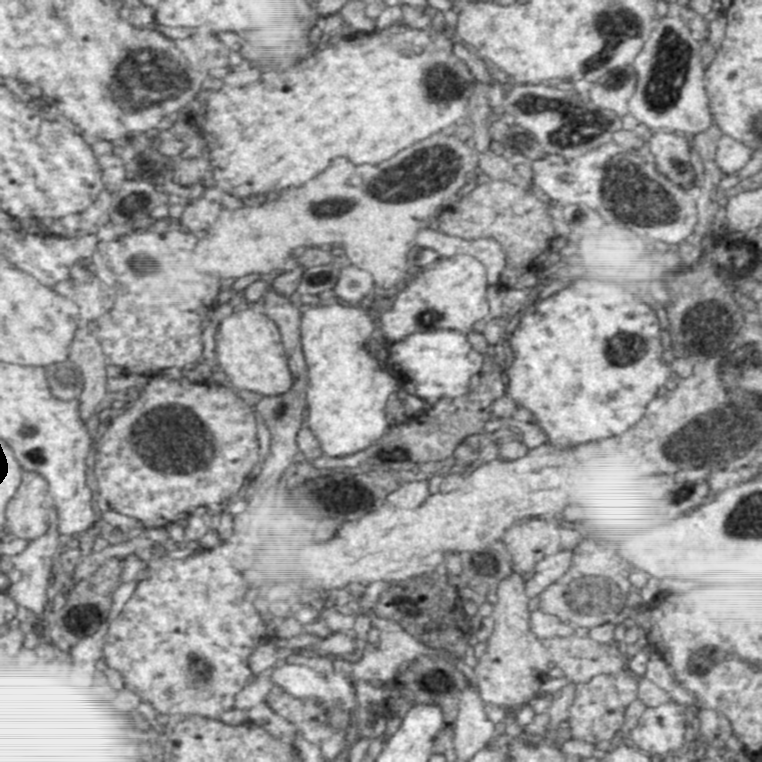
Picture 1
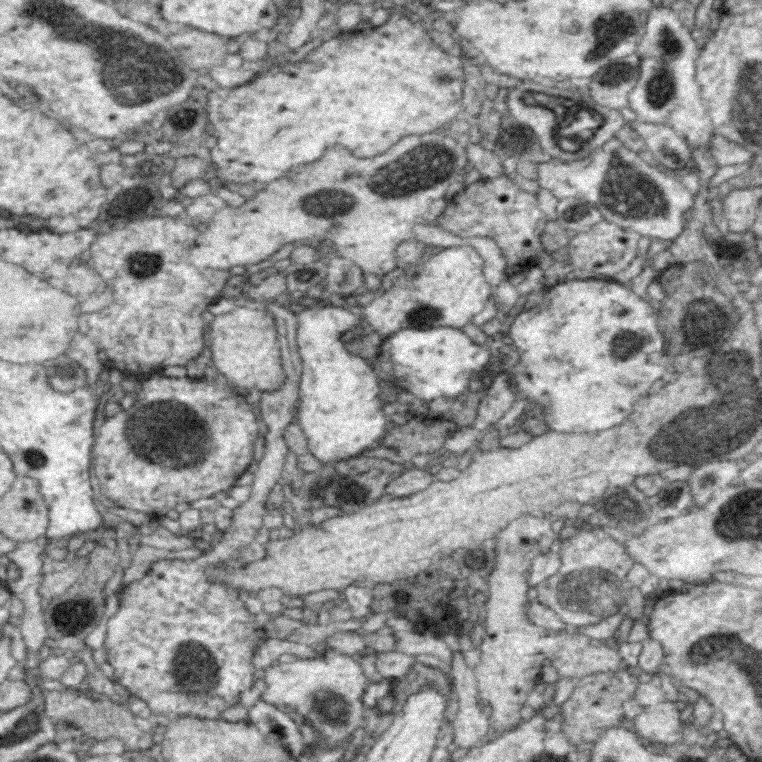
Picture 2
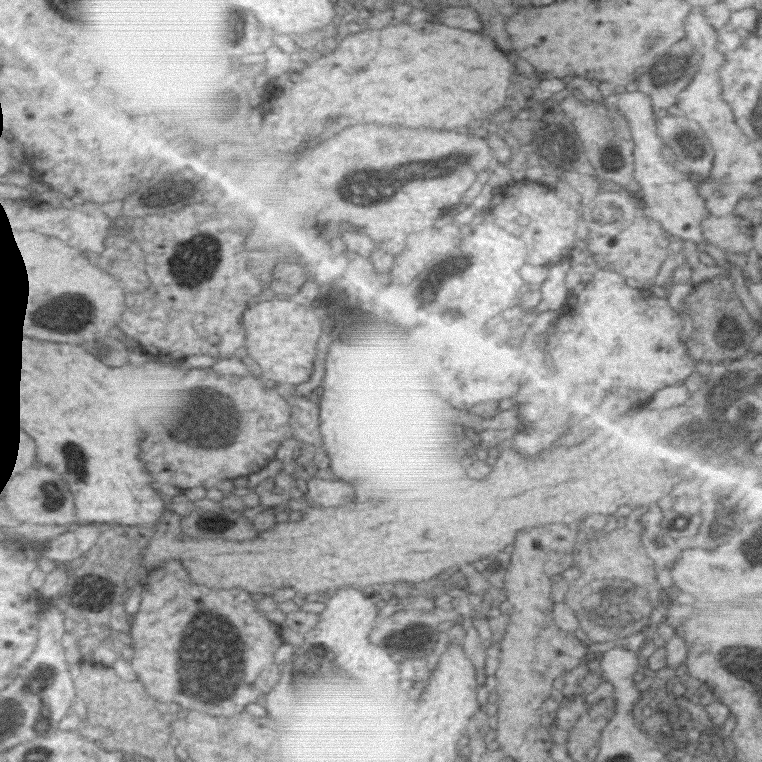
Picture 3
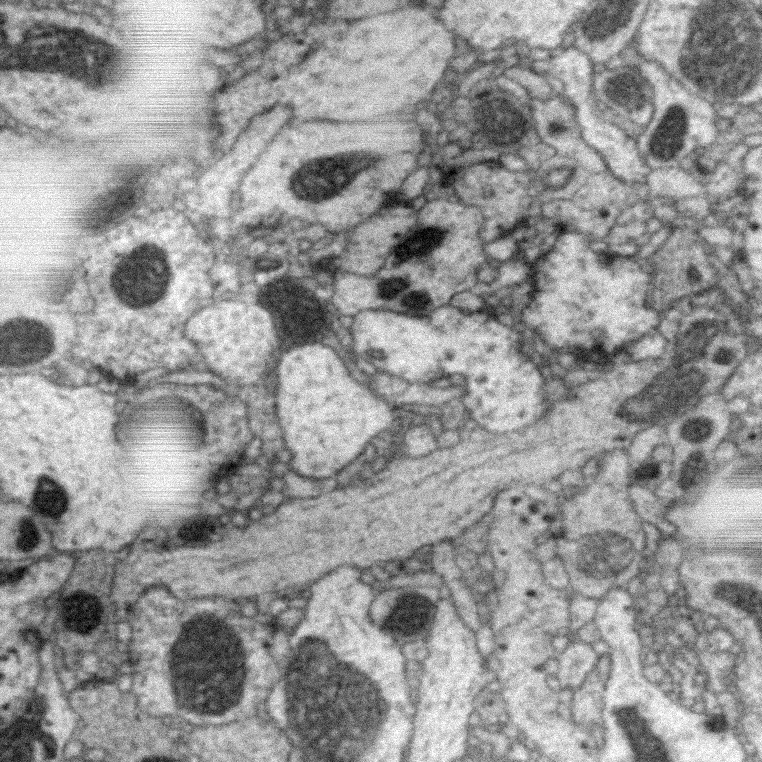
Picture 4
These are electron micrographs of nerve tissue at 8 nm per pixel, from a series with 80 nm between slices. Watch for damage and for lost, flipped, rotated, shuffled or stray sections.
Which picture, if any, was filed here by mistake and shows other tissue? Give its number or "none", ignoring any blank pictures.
none

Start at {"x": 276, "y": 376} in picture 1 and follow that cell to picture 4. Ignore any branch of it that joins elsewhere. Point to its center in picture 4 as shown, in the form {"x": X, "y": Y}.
{"x": 235, "y": 339}

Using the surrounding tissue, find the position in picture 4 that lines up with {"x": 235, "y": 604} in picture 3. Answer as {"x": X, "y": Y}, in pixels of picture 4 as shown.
{"x": 230, "y": 612}

